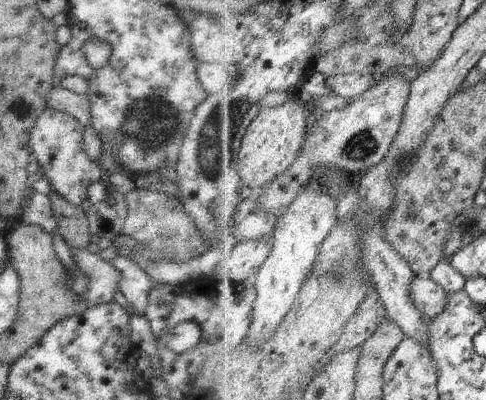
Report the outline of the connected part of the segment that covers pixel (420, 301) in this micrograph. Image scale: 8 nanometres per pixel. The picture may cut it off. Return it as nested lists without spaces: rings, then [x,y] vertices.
[[[417,276],[412,282],[410,296],[424,316],[436,319],[436,316],[440,316],[448,308],[448,302],[450,302],[448,294],[444,286],[433,280],[432,277]]]

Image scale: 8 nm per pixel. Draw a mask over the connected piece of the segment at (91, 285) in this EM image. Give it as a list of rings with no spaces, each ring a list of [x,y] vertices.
[[[86,249],[84,256],[73,256],[82,272],[88,276],[88,291],[84,296],[89,307],[114,301],[121,272],[113,263],[103,260],[99,253]]]

